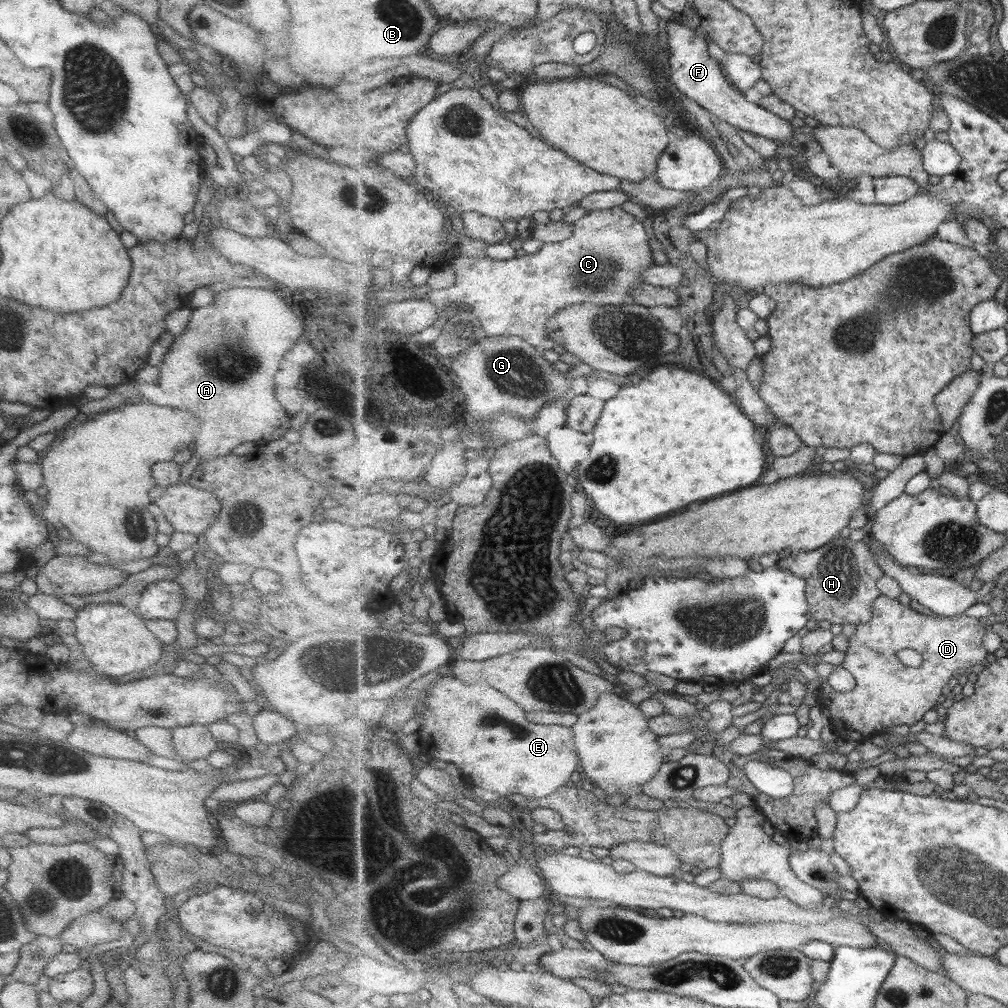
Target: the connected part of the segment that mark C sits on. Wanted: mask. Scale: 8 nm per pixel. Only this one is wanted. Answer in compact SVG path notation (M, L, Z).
M621 207L588 212L577 220L572 235L563 242L544 243L535 254L521 258L495 260L486 256L470 257L460 255L453 258L450 265L455 270L458 281L448 289L432 289L426 298L442 307L459 302L484 325L486 337L513 335L521 337L539 350L551 350L556 342L546 329L547 321L569 305L588 303L591 305L622 305L631 302L630 292L642 282L644 270L653 265L653 254L649 246L647 230L641 222L627 214Z

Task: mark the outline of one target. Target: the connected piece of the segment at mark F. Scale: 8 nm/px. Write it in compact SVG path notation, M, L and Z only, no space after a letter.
M671 18L666 32L672 80L683 95L706 109L711 116L716 116L718 120L729 123L737 131L745 130L745 132L765 136L765 138L783 142L786 145L791 141L792 136L795 138L797 122L781 118L759 104L751 104L741 94L741 91L726 78L720 62L710 53L709 42L699 38L692 26L688 26L684 21L680 22L676 18Z

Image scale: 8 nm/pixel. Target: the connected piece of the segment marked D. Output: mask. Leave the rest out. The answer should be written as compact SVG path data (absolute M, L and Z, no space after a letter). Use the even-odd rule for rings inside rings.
M882 595L875 601L873 619L867 624L856 626L856 632L849 639L849 649L845 652L845 659L841 663L857 679L857 686L853 692L838 692L829 684L829 674L834 669L830 663L817 663L815 671L821 681L819 705L831 713L831 726L841 739L851 739L860 742L876 733L883 733L886 728L900 724L915 724L919 722L931 709L937 709L937 699L943 695L943 688L954 683L955 673L973 668L977 664L983 665L987 658L987 650L983 648L983 636L989 632L989 626L984 626L977 618L968 618L965 614L953 617L932 618L919 614L910 606L905 606L897 599ZM911 648L923 655L920 667L906 666L899 660L897 652Z

